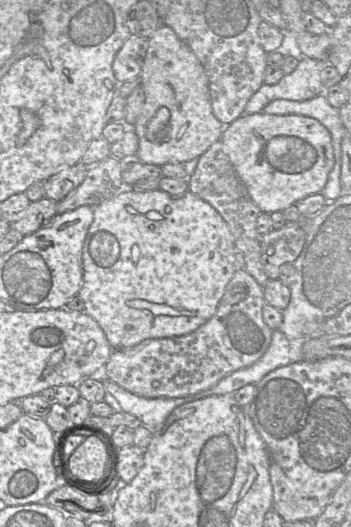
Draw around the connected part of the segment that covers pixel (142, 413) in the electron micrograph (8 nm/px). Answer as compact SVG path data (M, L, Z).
M100 368L89 378L103 382L105 391L112 394L119 402L123 412L136 416L152 433L158 431L171 412L186 402L186 397L180 398L146 398L137 396L110 380L105 368Z

